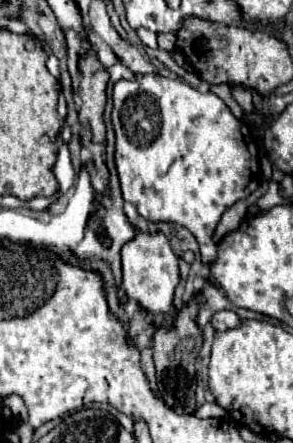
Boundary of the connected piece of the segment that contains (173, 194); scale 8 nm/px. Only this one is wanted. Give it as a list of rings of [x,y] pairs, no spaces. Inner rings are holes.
[[[147,74],[143,76],[141,80],[135,78],[135,80],[119,80],[115,84],[115,90],[113,90],[113,128],[115,128],[115,136],[117,136],[117,150],[115,150],[115,164],[117,164],[117,174],[119,174],[119,182],[121,182],[121,190],[123,190],[123,198],[127,202],[131,202],[139,214],[149,220],[149,222],[173,222],[173,224],[181,224],[185,226],[199,242],[199,250],[201,254],[201,262],[205,266],[209,266],[211,262],[215,262],[215,254],[217,254],[217,244],[213,242],[213,232],[221,220],[221,214],[231,208],[237,200],[245,200],[261,182],[261,168],[259,168],[259,156],[257,156],[257,140],[255,136],[251,136],[251,130],[247,124],[243,124],[241,120],[237,120],[231,110],[227,108],[227,104],[217,96],[213,94],[211,90],[209,92],[201,92],[193,86],[189,86],[187,82],[183,80],[169,80],[169,78],[161,78],[157,74]],[[171,168],[175,170],[173,176],[179,176],[181,170],[185,168],[185,176],[183,178],[173,178],[171,176]]]

